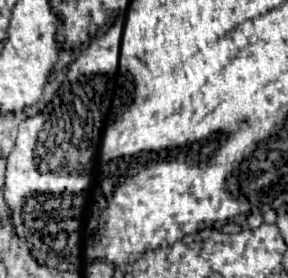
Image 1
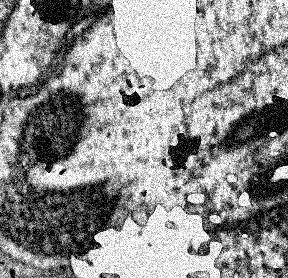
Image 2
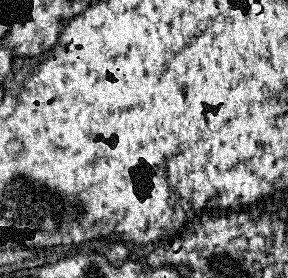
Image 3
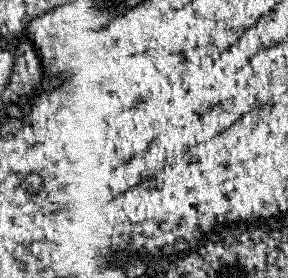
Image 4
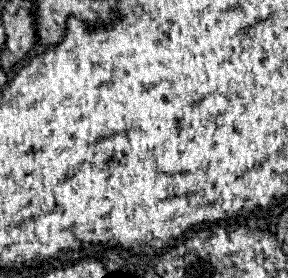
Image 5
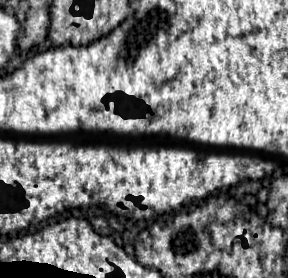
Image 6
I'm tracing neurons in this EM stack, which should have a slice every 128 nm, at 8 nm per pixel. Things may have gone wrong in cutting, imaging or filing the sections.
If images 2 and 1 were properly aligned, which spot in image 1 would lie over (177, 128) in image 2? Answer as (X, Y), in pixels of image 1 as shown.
(168, 126)

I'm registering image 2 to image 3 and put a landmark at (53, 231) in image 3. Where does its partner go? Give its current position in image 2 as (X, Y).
(51, 247)

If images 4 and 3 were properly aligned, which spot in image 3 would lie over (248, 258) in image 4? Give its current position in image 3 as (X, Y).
(229, 242)

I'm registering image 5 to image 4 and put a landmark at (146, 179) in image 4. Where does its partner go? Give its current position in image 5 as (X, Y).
(127, 177)

